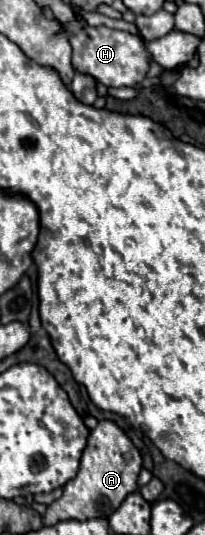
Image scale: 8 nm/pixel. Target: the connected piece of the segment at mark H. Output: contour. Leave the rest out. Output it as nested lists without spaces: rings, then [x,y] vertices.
[[[82,27],[70,37],[72,67],[78,73],[94,77],[106,87],[136,87],[148,73],[148,51],[144,41],[128,31],[100,27]]]

